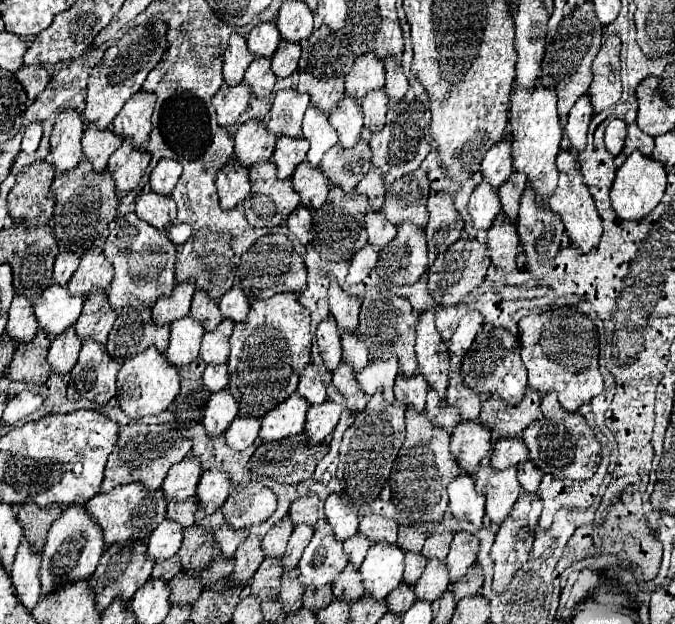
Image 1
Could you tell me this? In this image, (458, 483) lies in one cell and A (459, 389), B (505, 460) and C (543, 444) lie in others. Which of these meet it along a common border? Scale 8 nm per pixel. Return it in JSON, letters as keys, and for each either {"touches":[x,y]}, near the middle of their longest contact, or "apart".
{"A":"apart","B":"apart","C":"apart"}

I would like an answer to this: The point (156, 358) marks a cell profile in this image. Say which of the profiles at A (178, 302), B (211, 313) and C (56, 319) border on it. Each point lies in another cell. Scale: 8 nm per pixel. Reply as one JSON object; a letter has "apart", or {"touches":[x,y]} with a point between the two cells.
{"A":"apart","B":"apart","C":"apart"}

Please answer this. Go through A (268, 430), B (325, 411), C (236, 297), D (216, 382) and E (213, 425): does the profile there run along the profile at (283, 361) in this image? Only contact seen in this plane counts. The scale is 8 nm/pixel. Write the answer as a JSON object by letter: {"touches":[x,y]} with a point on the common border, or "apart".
{"A":{"touches":[280,403]},"B":"apart","C":{"touches":[245,316]},"D":{"touches":[227,374]},"E":{"touches":[235,399]}}

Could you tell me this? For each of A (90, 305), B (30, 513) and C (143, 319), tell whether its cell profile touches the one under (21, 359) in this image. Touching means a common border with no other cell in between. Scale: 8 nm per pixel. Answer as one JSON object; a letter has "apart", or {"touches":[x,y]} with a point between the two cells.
{"A":"apart","B":"apart","C":"apart"}

